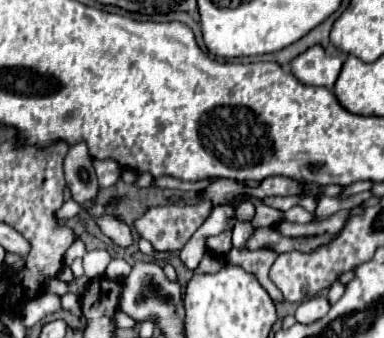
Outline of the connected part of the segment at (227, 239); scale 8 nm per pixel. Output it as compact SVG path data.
M225 231L217 237L207 239L207 247L209 247L209 251L213 251L217 255L225 255L231 249L231 231Z

